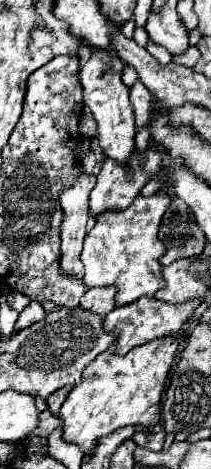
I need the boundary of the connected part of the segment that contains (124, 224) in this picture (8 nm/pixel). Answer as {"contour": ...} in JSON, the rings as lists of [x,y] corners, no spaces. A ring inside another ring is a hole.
{"contour":[[[162,191],[152,197],[136,197],[124,211],[104,211],[96,217],[94,229],[84,239],[82,263],[84,263],[84,283],[88,287],[116,287],[116,307],[134,303],[140,297],[154,297],[158,289],[164,287],[160,257],[166,247],[158,239],[158,225],[164,211],[170,205],[170,197]]]}

